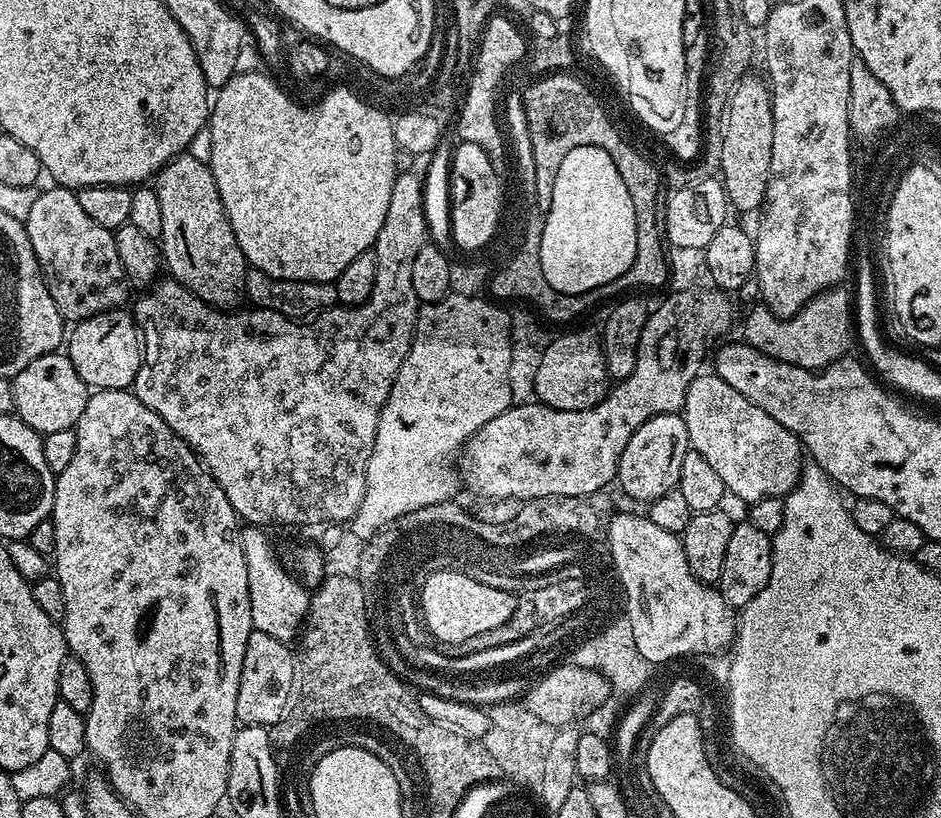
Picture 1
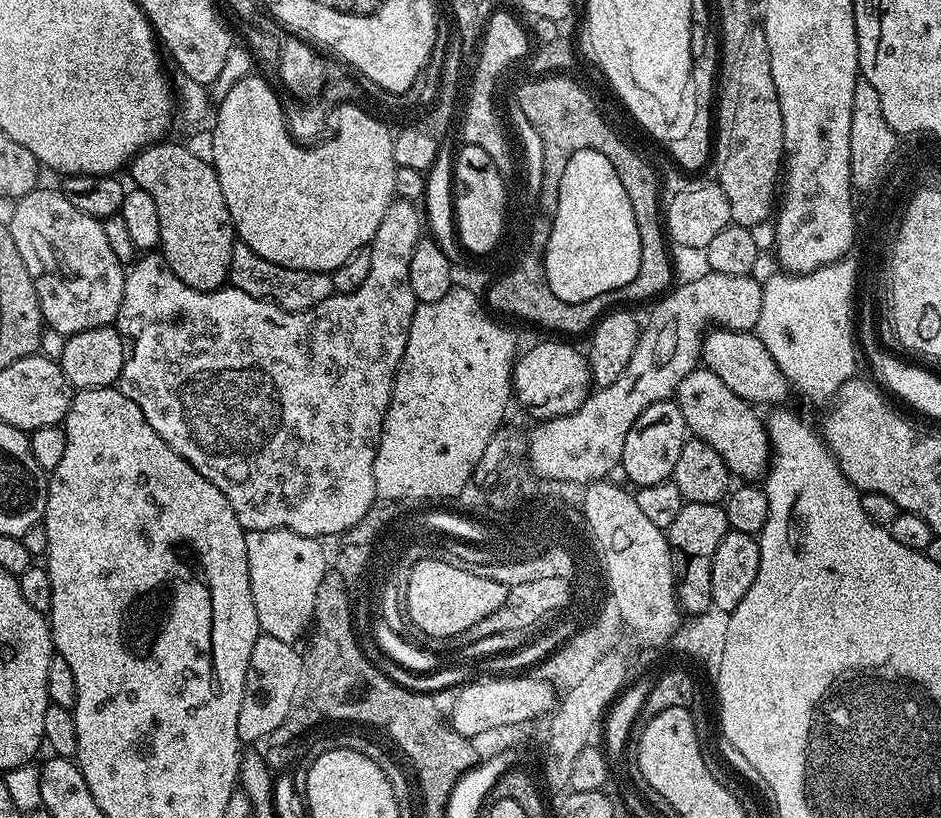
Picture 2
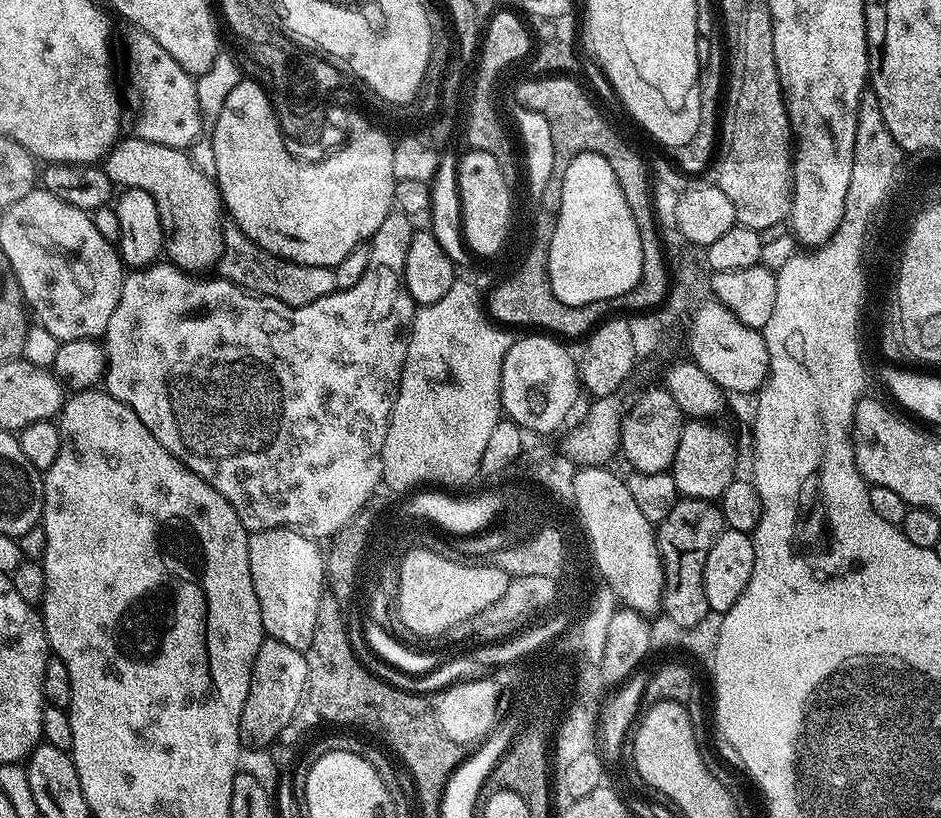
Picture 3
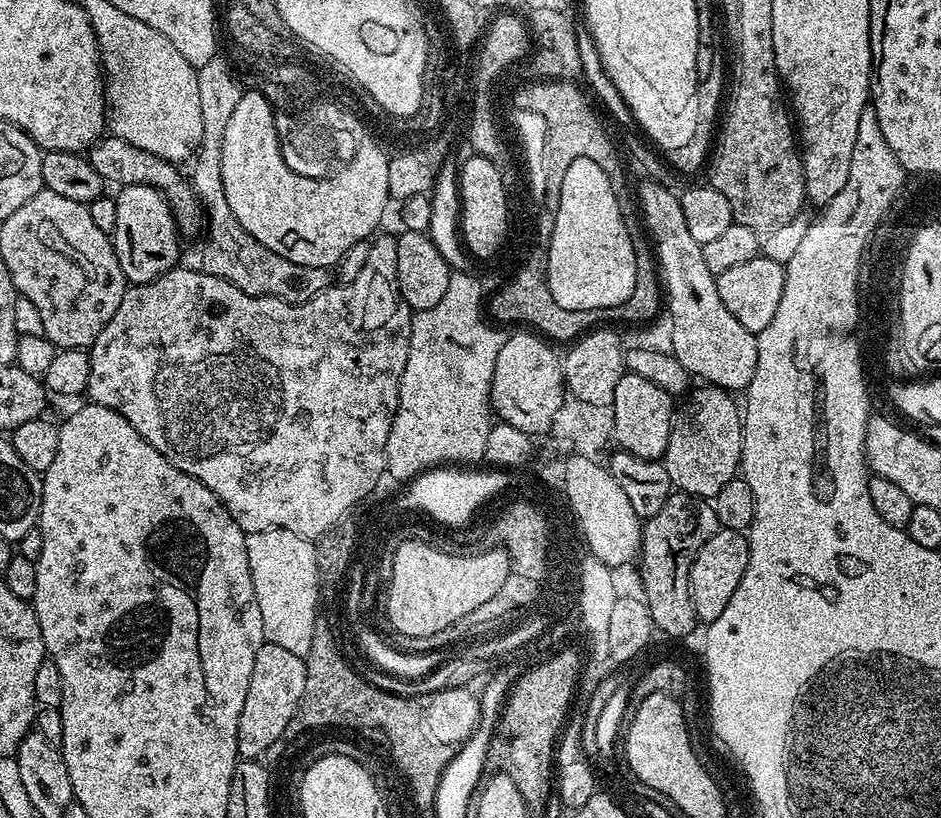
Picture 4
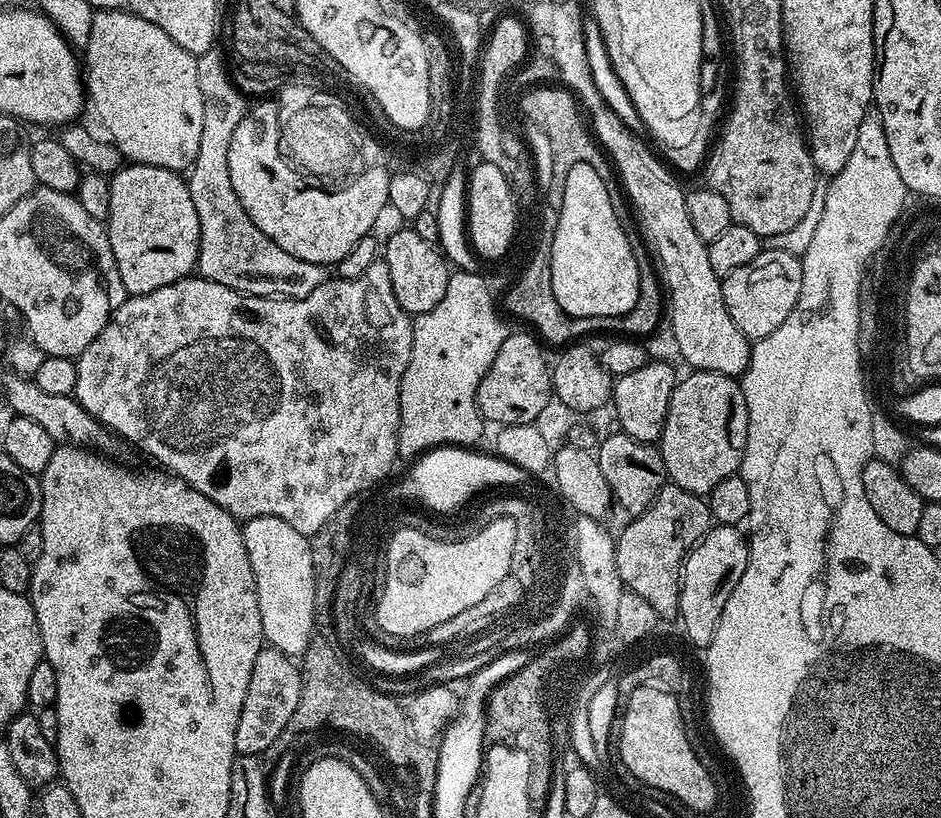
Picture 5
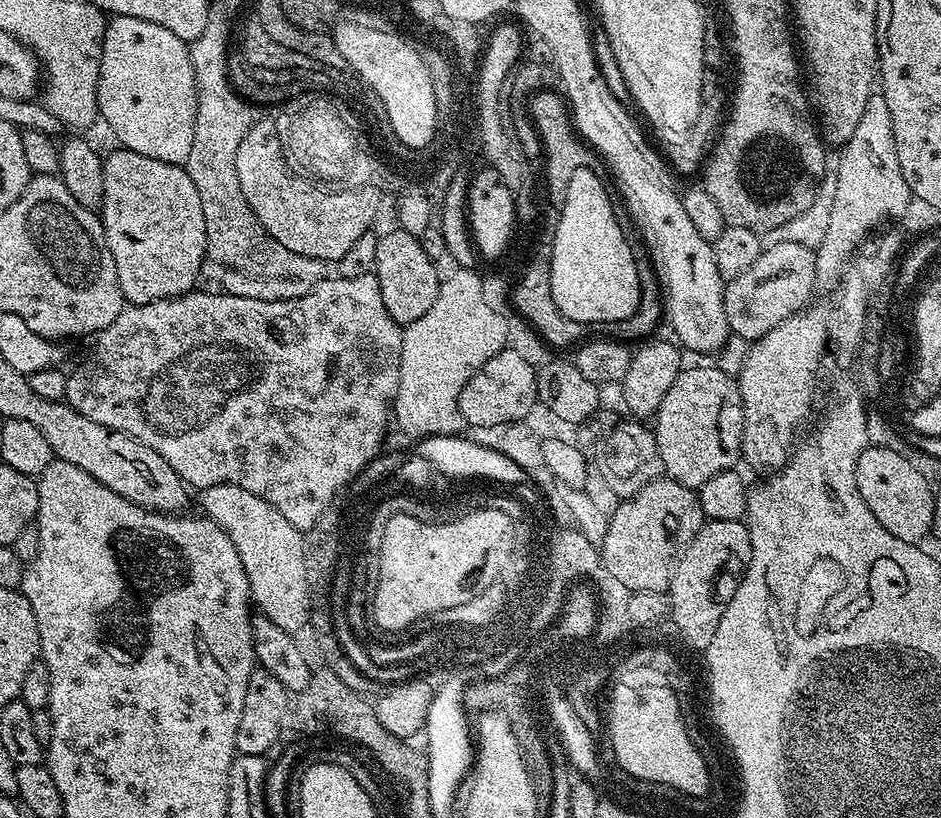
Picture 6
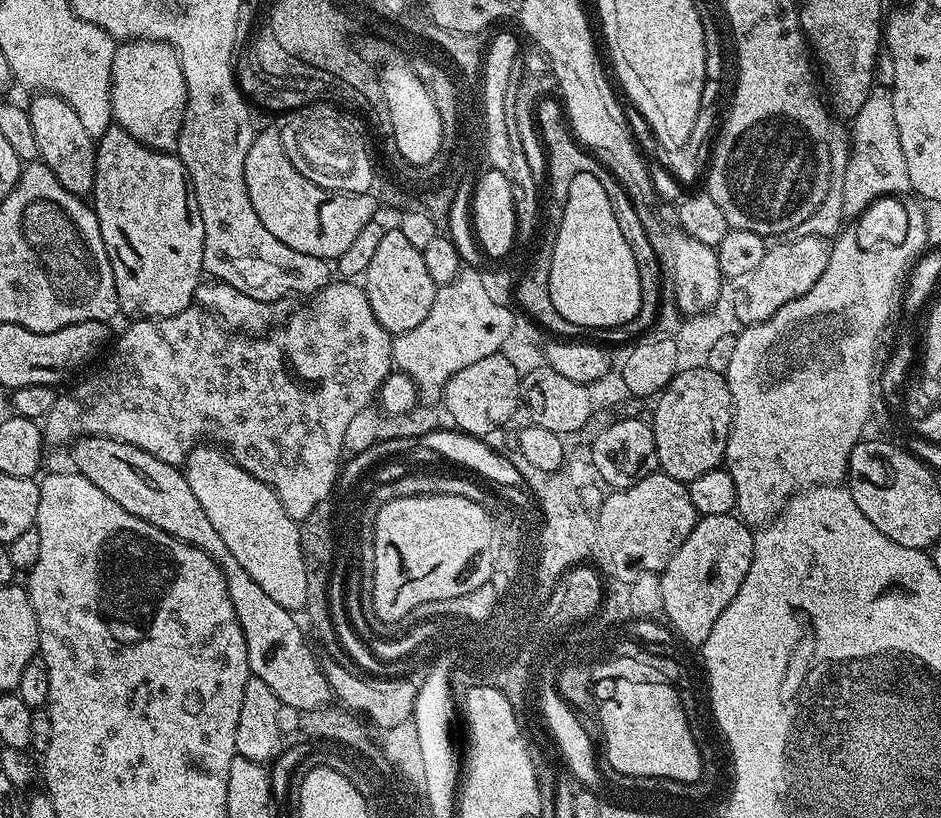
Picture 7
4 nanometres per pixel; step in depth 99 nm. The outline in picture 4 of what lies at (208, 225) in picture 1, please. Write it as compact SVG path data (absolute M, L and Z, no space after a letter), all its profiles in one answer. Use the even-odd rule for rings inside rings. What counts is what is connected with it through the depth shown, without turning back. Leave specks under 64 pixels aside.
M108 134L96 141L86 152L88 160L98 170L98 174L109 185L123 186L126 184L141 184L157 188L158 191L168 201L170 210L176 219L176 226L180 229L181 237L188 236L199 237L206 228L206 213L204 205L200 203L200 197L196 195L192 188L191 179L179 172L181 170L175 163L167 161L166 158L160 158L156 154L150 154L147 150L138 149L130 142L122 138Z

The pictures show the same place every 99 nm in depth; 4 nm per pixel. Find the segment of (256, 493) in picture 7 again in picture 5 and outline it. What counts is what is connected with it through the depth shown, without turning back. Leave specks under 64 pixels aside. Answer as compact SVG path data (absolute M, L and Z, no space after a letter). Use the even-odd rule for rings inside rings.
M255 516L252 520L243 521L242 531L244 533L244 545L246 546L246 554L250 558L250 566L254 570L254 582L256 583L256 593L258 594L258 610L262 614L262 630L264 631L265 641L271 647L277 648L282 654L293 658L303 657L307 650L308 643L313 640L314 629L316 626L316 599L314 598L314 566L312 565L312 545L309 537L298 534L298 530L294 530L294 526L290 526L290 522L282 522L282 518L274 518L273 516Z

